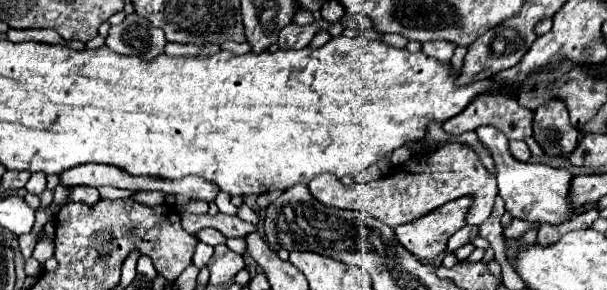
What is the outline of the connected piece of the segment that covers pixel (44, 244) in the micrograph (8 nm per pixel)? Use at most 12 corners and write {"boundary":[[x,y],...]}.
{"boundary":[[55,224],[44,226],[45,237],[33,251],[33,257],[45,271],[44,263],[54,256]]}

